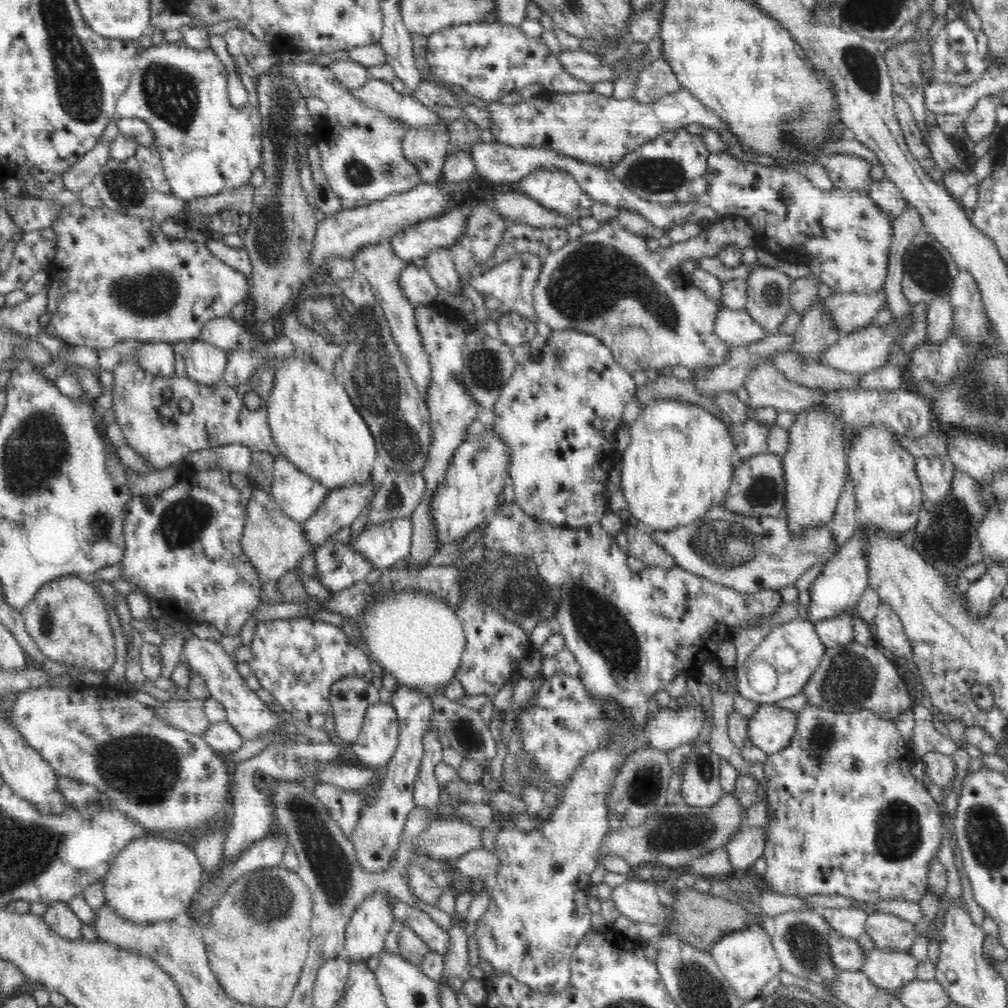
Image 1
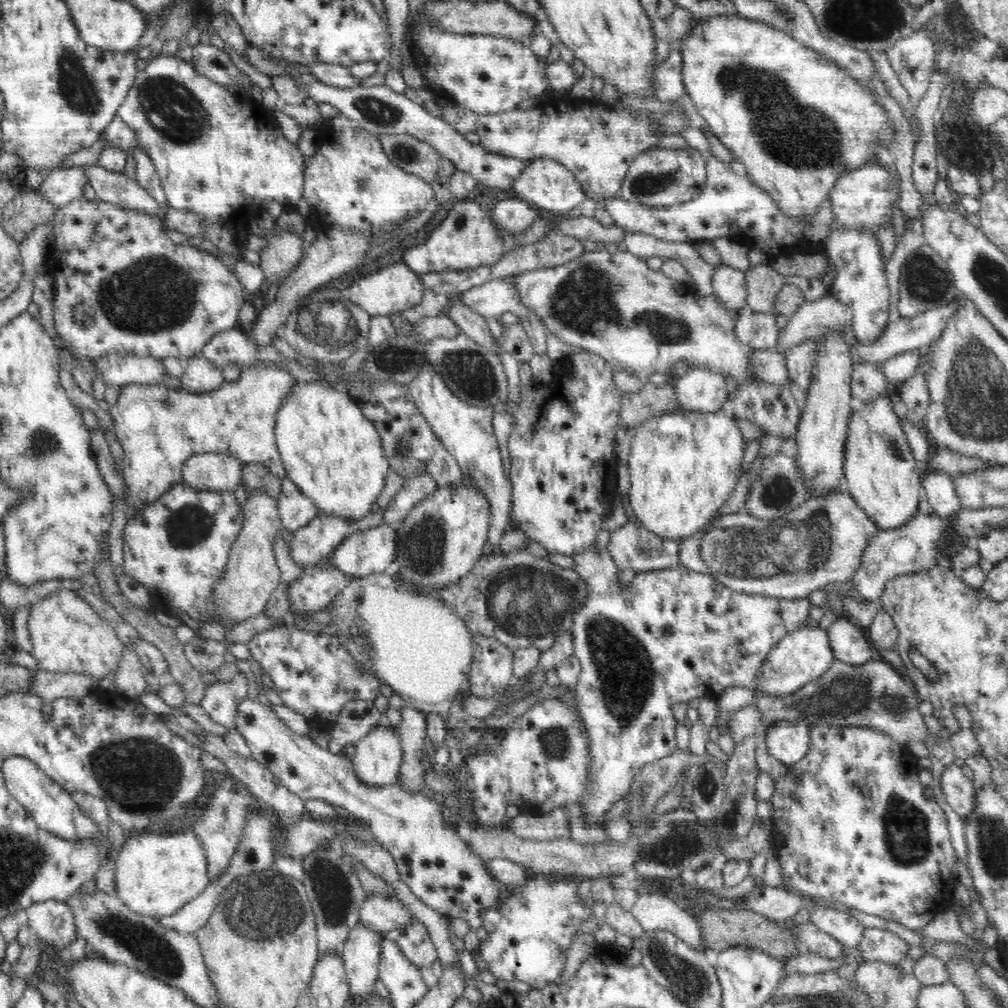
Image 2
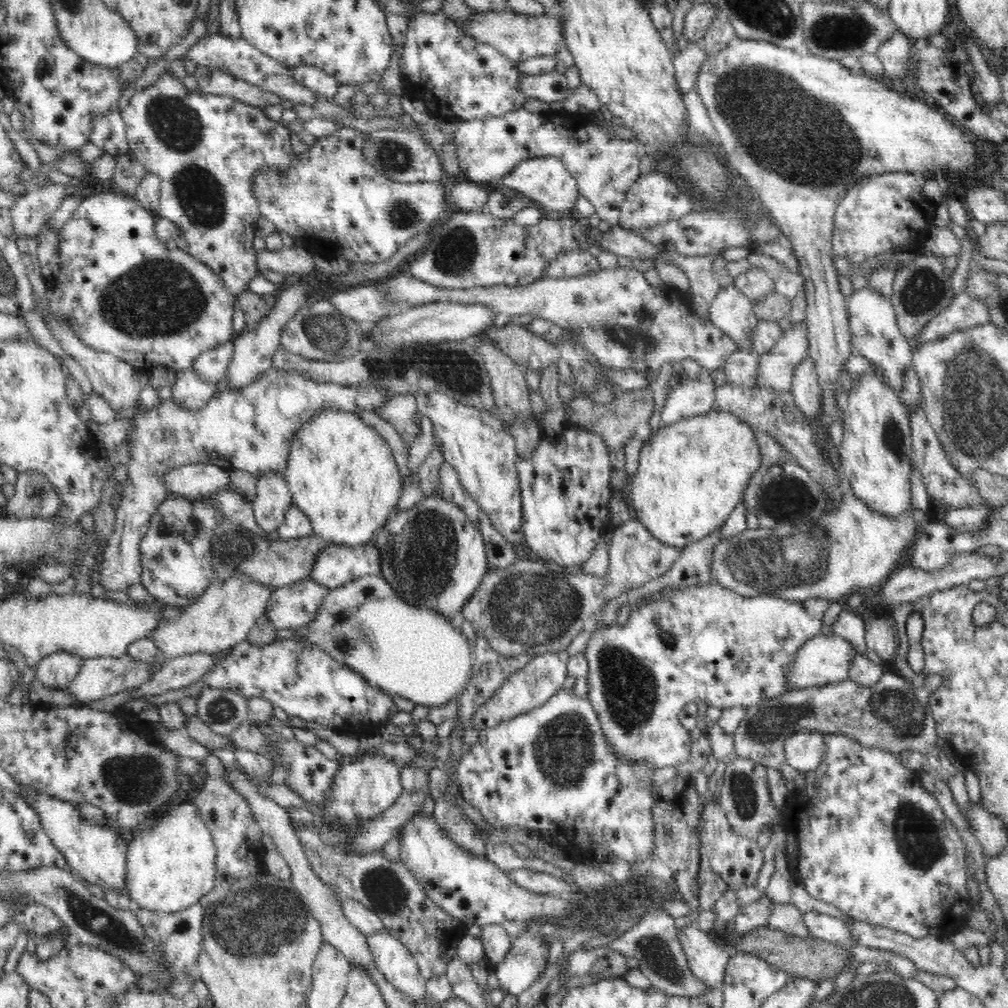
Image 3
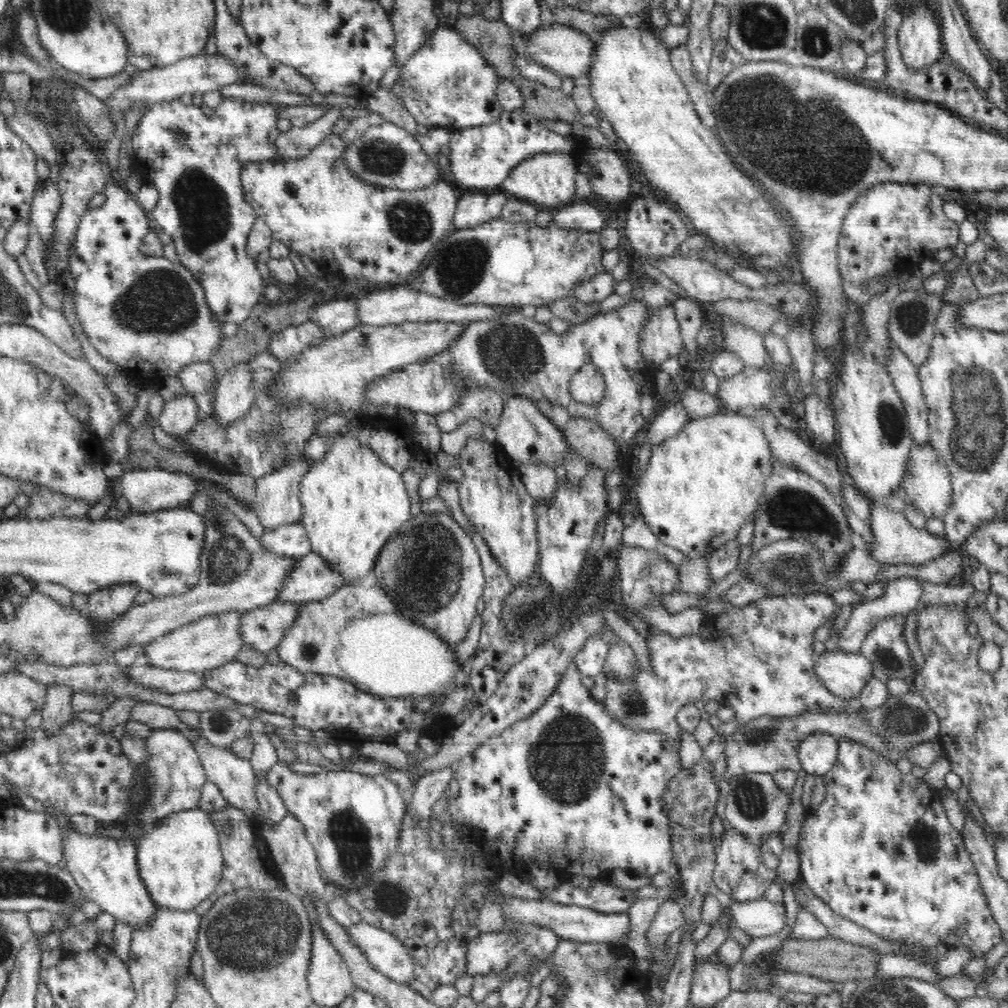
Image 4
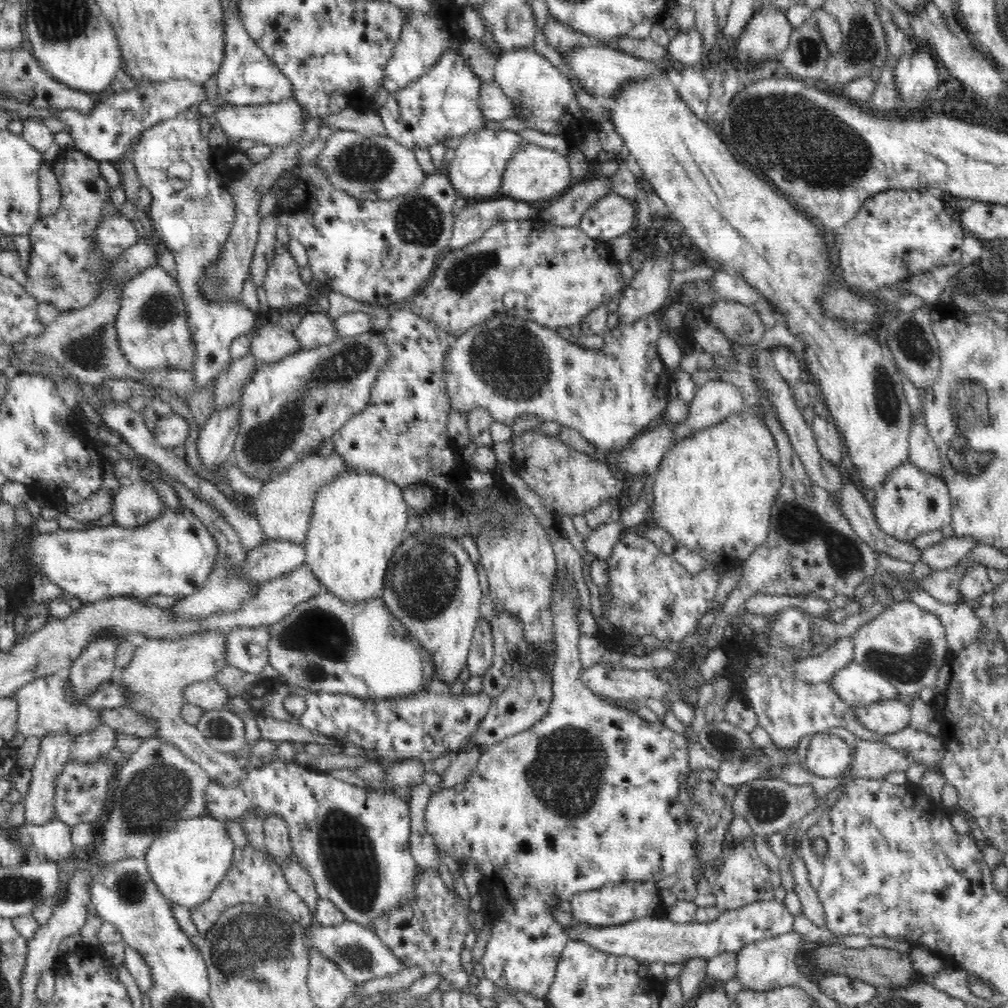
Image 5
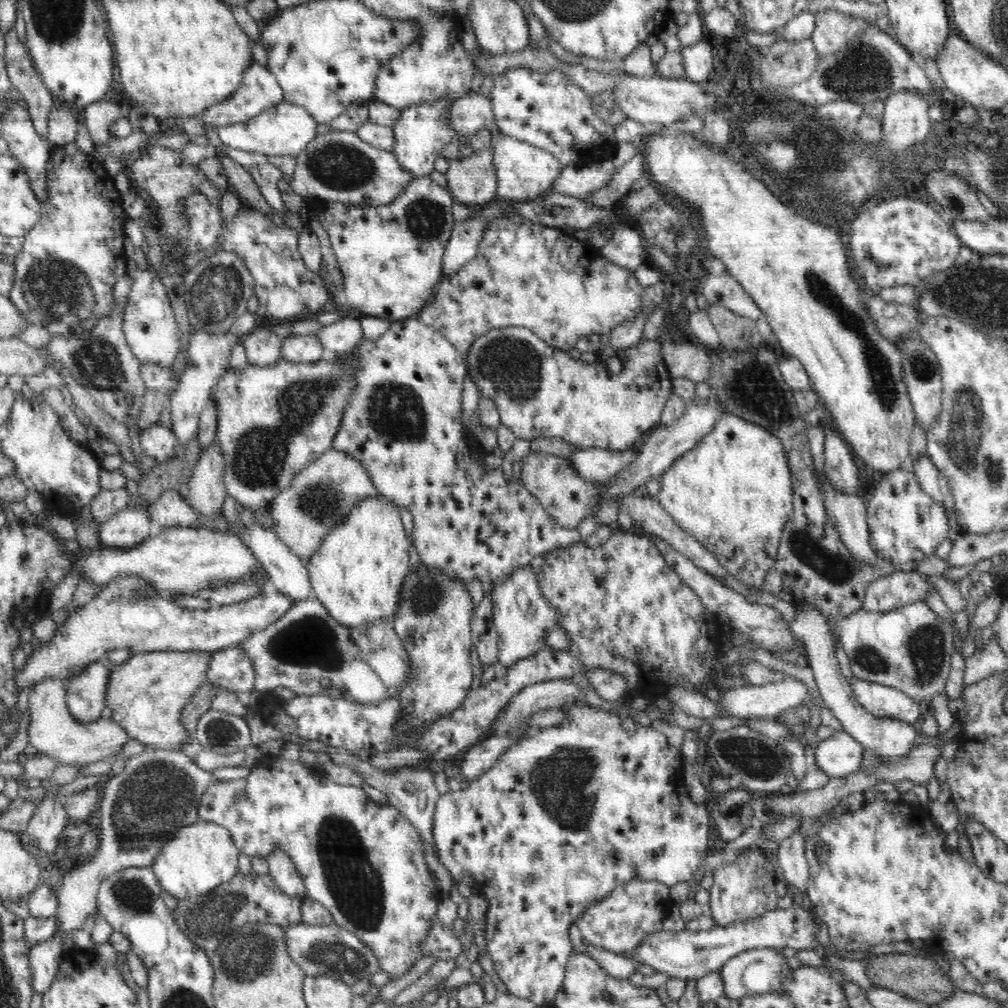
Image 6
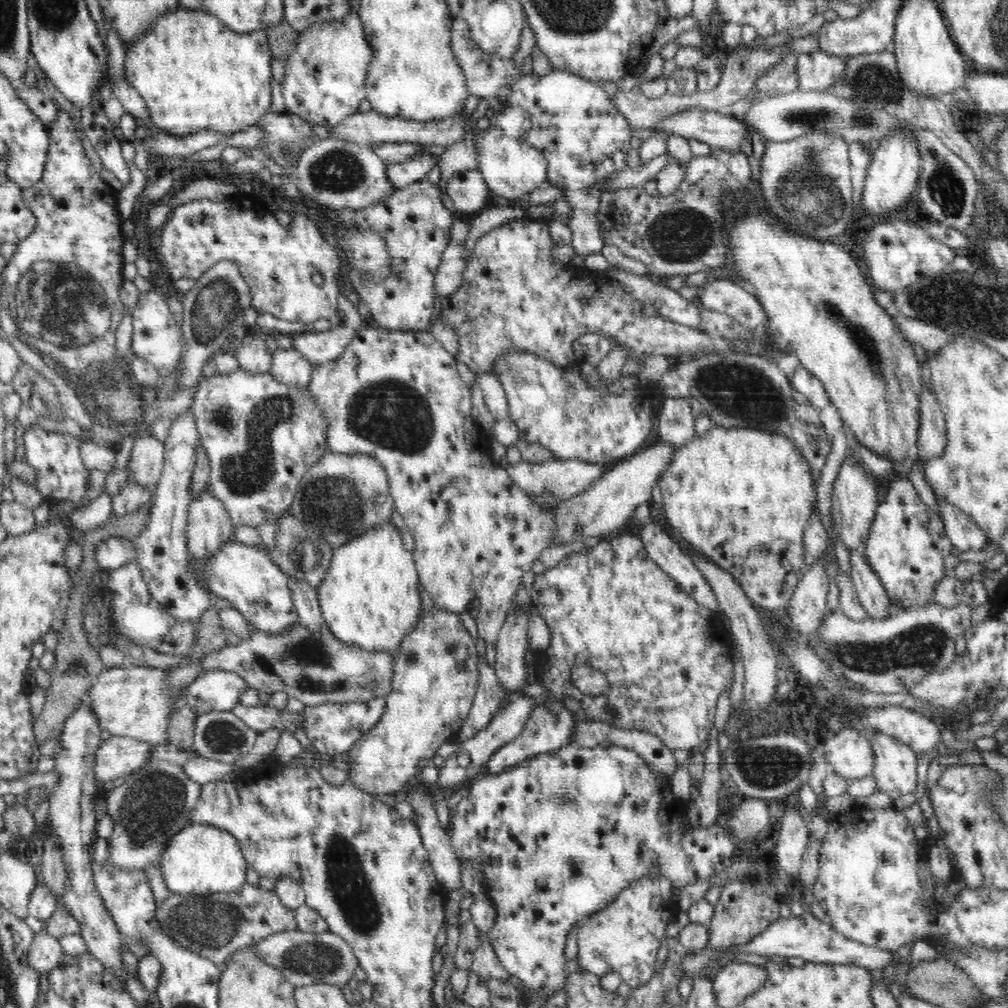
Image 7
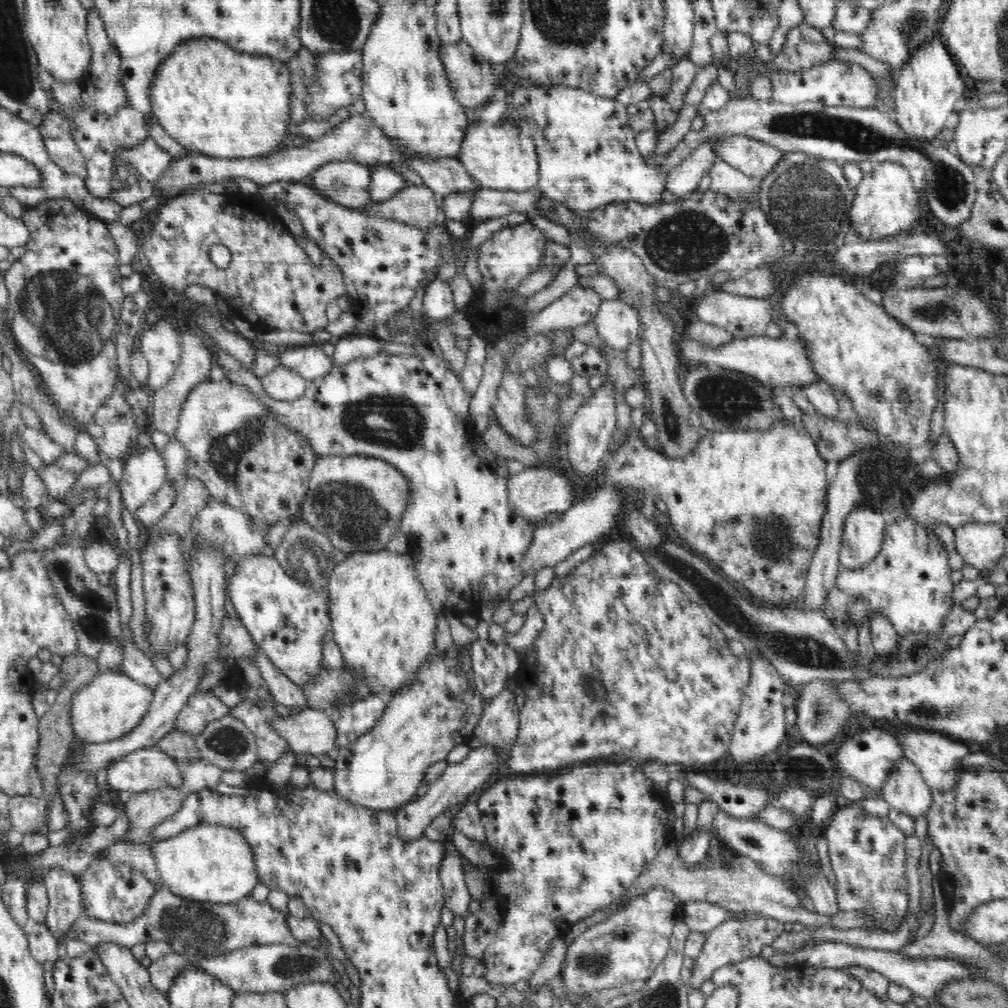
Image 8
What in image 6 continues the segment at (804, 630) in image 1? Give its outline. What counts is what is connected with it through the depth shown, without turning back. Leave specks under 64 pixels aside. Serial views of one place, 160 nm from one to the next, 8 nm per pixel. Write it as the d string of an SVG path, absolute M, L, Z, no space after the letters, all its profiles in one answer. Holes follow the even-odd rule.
M854 675L849 682L856 700L876 717L896 718L912 725L927 712L925 705L890 686L872 683Z

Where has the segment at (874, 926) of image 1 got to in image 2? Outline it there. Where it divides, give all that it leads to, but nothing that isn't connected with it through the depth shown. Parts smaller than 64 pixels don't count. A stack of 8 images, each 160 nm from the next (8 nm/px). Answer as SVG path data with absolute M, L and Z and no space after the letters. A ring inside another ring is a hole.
M868 928L858 944L862 960L860 964L870 961L896 964L908 956L910 948L898 934L890 930Z

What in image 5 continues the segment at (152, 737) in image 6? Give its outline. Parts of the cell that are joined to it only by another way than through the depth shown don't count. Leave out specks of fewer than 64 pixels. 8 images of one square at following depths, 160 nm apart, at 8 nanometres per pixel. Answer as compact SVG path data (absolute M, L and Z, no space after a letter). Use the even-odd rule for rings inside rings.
M220 631L182 635L175 640L146 639L135 650L130 664L117 676L120 683L126 685L126 707L132 707L138 713L144 713L148 719L158 721L158 734L154 736L176 745L191 761L203 767L211 781L224 786L236 786L251 772L250 764L257 764L254 756L234 757L232 753L214 750L208 744L208 738L181 717L181 708L186 704L181 693L185 686L213 678L228 665L226 640L227 634Z

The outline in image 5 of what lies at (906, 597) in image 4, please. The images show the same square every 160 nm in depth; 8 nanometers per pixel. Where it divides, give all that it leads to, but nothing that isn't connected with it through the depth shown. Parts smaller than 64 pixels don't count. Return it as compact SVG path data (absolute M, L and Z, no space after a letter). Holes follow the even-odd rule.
M844 637L831 643L829 649L818 656L799 659L794 666L796 680L806 683L821 683L830 680L831 676L854 658L854 641Z

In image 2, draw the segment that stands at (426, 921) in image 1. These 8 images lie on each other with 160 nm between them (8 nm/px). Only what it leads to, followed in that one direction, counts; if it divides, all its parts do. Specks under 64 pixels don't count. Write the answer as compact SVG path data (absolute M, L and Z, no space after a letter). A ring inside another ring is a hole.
M382 895L369 896L360 904L358 925L386 934L400 925L412 924L415 916L398 899Z

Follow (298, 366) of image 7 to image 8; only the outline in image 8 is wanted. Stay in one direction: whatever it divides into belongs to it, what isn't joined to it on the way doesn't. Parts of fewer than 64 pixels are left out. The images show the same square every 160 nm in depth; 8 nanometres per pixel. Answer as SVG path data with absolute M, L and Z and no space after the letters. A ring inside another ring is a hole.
M280 365L260 379L260 383L270 398L283 402L292 402L304 395L308 386L302 375Z

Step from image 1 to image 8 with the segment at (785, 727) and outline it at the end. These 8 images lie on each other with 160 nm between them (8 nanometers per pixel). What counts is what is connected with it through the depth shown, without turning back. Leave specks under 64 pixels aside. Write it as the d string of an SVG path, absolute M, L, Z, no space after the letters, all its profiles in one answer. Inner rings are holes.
M869 724L862 732L844 738L833 760L841 775L855 778L863 786L879 790L888 773L902 757L905 756L899 740L894 735Z

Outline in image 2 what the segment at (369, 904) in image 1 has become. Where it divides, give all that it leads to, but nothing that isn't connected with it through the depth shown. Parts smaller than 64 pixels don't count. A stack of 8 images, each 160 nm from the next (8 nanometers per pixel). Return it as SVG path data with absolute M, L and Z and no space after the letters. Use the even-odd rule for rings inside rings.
M356 925L351 930L345 946L341 950L348 985L350 985L350 997L355 999L356 997L367 997L374 993L374 983L379 979L379 962L383 940L383 934L364 925Z

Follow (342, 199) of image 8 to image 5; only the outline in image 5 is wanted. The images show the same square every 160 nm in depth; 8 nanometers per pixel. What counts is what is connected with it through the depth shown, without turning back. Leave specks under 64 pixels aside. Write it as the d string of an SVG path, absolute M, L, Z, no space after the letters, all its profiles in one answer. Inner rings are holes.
M334 130L334 134L326 140L325 147L316 158L314 163L320 165L332 185L359 201L387 201L396 198L420 188L427 176L414 156L414 150L396 143L388 135L368 137L352 130Z

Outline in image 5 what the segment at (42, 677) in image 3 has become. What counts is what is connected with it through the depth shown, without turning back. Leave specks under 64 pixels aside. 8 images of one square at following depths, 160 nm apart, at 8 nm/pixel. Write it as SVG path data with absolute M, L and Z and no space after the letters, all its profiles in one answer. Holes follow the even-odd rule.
M46 733L40 739L38 757L31 768L31 783L29 784L28 795L25 797L24 802L26 824L44 826L44 824L56 820L56 809L54 809L54 796L56 796L55 780L70 759L72 740L74 740L74 737L70 733Z

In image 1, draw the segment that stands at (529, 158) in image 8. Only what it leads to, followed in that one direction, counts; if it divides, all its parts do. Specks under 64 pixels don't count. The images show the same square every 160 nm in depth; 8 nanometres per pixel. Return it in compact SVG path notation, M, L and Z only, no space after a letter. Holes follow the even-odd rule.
M554 166L538 168L517 181L523 193L547 209L558 211L566 217L576 213L583 190L570 173Z

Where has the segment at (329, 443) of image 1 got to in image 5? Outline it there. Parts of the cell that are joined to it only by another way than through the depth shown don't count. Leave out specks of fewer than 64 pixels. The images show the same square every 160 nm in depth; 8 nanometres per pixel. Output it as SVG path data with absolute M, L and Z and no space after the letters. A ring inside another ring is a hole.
M352 467L335 476L321 489L313 500L313 513L305 538L306 564L310 572L322 583L324 590L351 604L359 604L382 597L385 574L390 559L398 545L406 540L404 529L409 519L408 503L404 501L403 490L392 480L376 473L357 472Z

